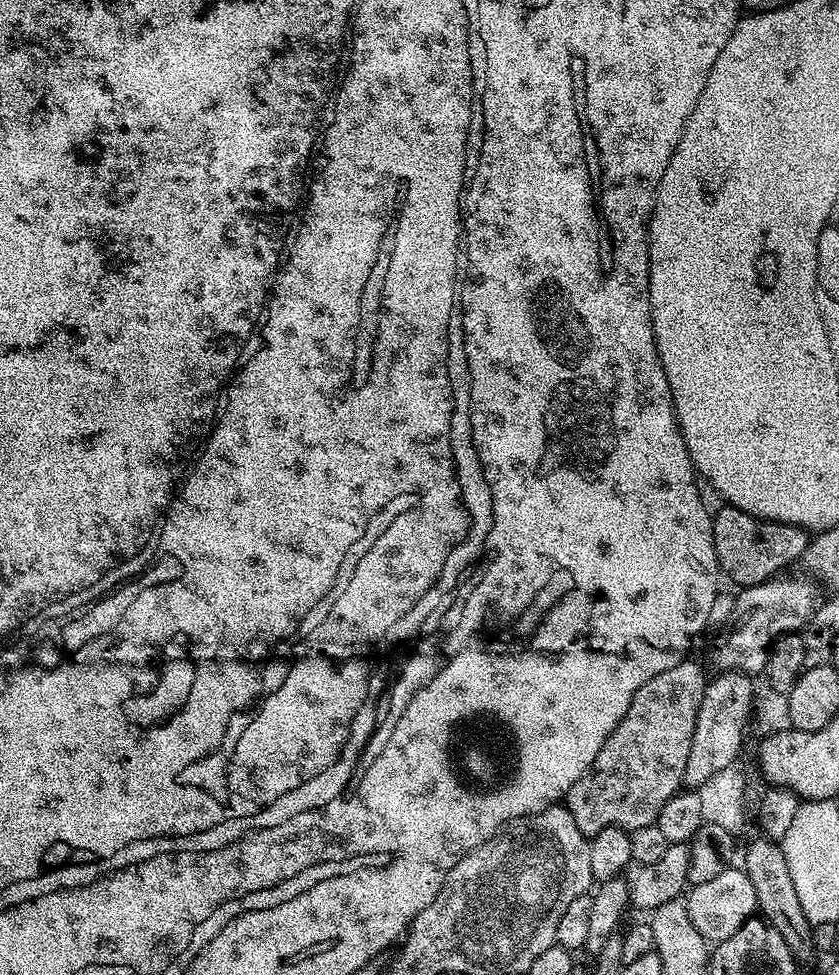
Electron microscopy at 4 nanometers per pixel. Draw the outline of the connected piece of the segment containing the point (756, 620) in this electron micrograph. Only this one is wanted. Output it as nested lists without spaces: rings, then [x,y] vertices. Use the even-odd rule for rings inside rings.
[[[777,575],[771,580],[755,584],[754,587],[743,587],[737,593],[733,615],[737,624],[727,636],[724,644],[716,645],[710,654],[715,671],[738,671],[751,676],[758,675],[759,670],[760,673],[762,670],[760,648],[771,649],[777,640],[789,634],[796,634],[803,624],[805,627],[811,621],[818,607],[817,585],[803,575],[800,575],[801,577],[788,575]]]

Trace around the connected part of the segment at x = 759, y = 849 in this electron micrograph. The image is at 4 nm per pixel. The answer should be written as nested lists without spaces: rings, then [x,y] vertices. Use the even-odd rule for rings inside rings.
[[[756,834],[744,852],[742,867],[750,882],[754,882],[754,894],[759,911],[768,923],[778,930],[778,934],[782,934],[792,953],[803,958],[808,952],[808,947],[813,947],[814,928],[802,910],[802,902],[798,902],[798,890],[794,890],[794,878],[790,878],[790,866],[786,862],[783,847],[763,834]]]

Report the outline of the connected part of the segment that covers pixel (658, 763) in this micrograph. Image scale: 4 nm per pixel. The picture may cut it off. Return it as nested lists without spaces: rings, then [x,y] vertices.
[[[692,658],[684,660],[678,666],[670,666],[670,670],[653,671],[651,673],[652,677],[636,693],[631,693],[626,714],[620,719],[618,726],[614,726],[614,730],[606,738],[606,742],[602,742],[602,750],[598,750],[598,754],[594,758],[592,765],[586,770],[586,774],[582,774],[582,778],[578,778],[578,782],[574,782],[574,786],[568,788],[566,793],[566,800],[568,799],[566,811],[574,823],[578,825],[578,830],[582,830],[584,836],[589,838],[596,836],[598,830],[602,830],[606,826],[618,826],[619,828],[633,830],[638,827],[655,824],[662,806],[666,806],[669,798],[681,791],[684,784],[684,775],[686,774],[686,760],[690,758],[690,742],[694,742],[694,722],[698,718],[698,706],[702,706],[706,683],[706,675],[704,676],[703,670],[695,664],[694,660]]]

